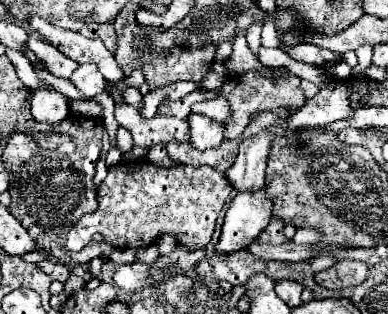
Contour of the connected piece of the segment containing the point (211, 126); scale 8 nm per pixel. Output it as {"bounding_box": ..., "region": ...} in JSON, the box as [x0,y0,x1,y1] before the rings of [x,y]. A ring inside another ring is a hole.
{"bounding_box":[188,113,226,151],"region":[[[190,113],[188,123],[190,123],[192,147],[204,151],[204,149],[220,147],[220,143],[224,141],[224,131],[226,131],[226,127],[224,127],[222,123],[218,123],[218,121],[208,119],[206,115]]]}

